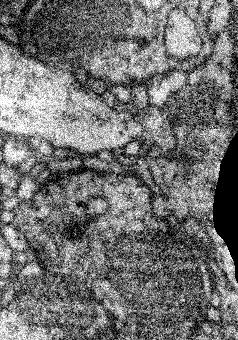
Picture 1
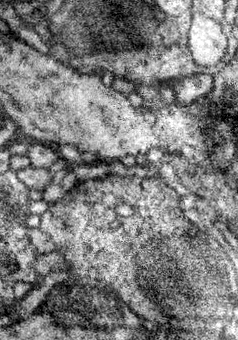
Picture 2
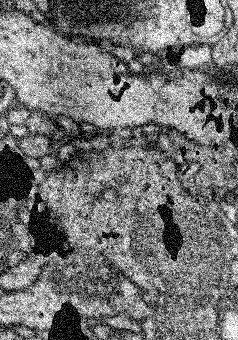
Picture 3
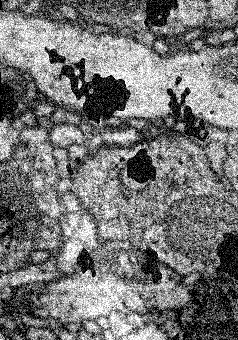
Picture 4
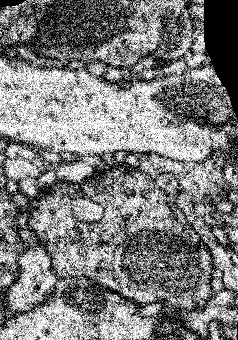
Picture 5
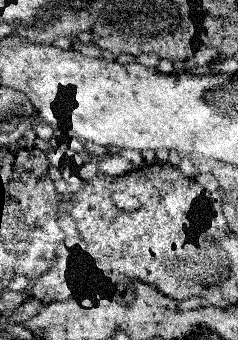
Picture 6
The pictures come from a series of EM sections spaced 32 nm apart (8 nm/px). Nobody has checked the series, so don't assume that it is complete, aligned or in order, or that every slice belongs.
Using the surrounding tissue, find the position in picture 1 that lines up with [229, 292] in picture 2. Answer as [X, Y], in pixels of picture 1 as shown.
[202, 290]

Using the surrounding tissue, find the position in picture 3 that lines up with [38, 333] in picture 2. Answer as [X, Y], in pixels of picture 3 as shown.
[34, 302]

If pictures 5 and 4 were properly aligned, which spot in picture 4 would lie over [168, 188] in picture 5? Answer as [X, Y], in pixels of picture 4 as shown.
[216, 156]

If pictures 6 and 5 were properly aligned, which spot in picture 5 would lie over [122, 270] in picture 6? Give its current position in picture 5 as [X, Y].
[88, 276]

